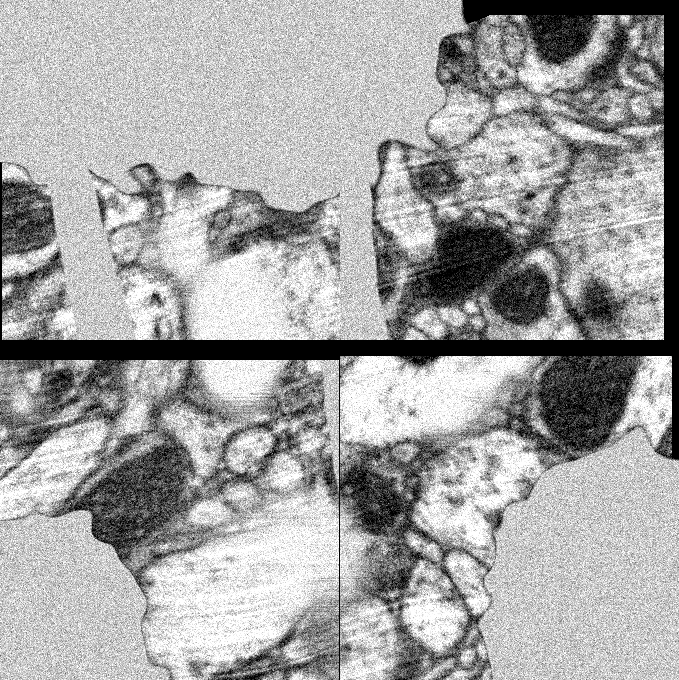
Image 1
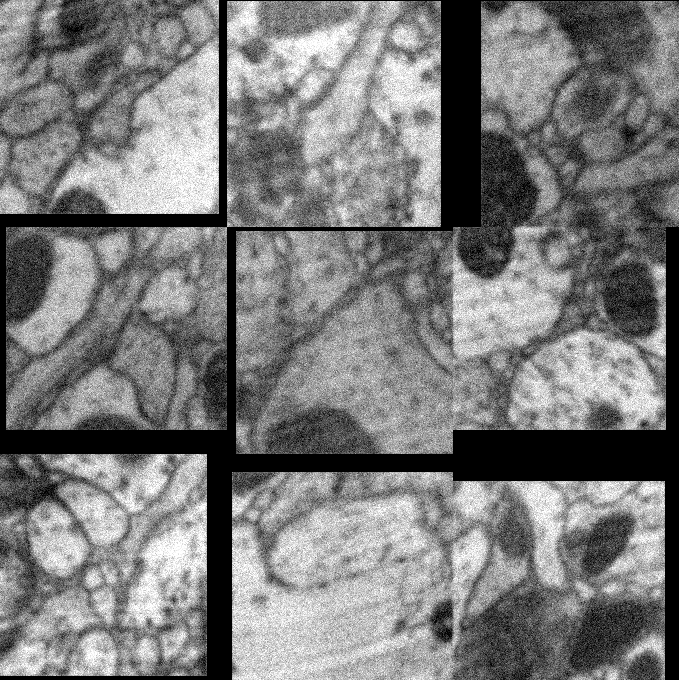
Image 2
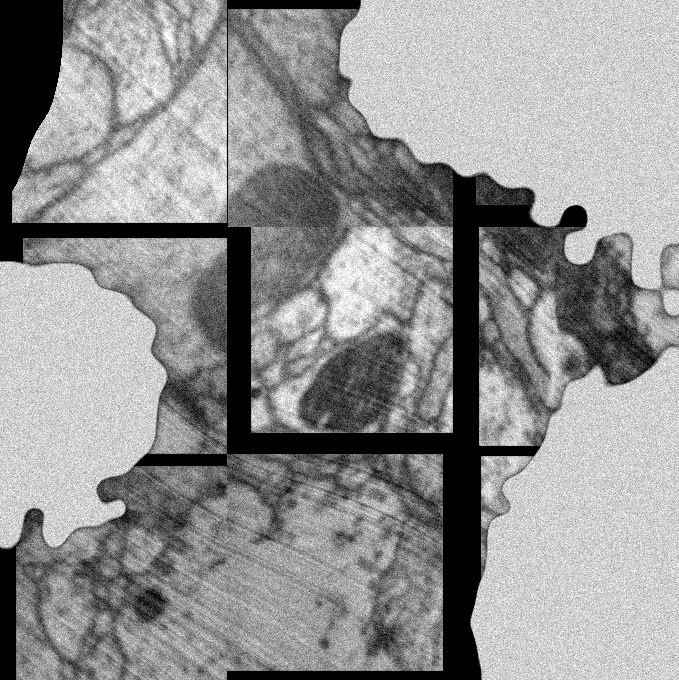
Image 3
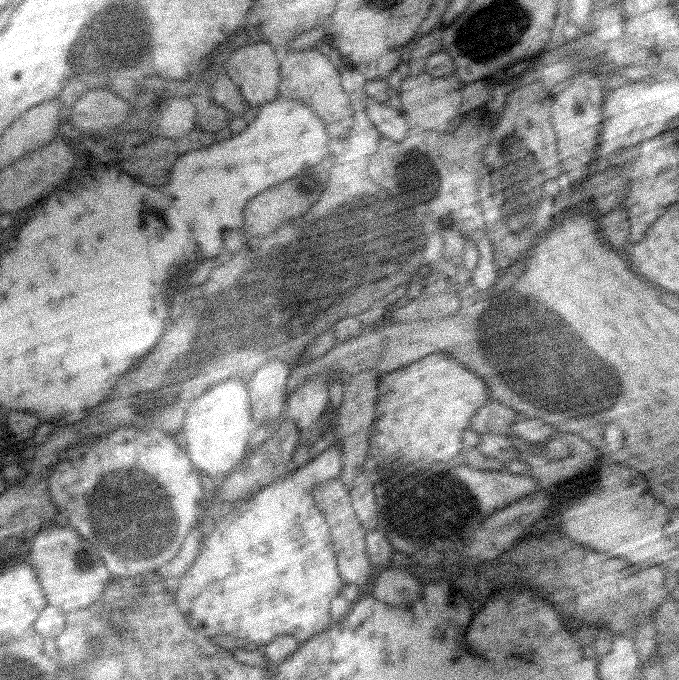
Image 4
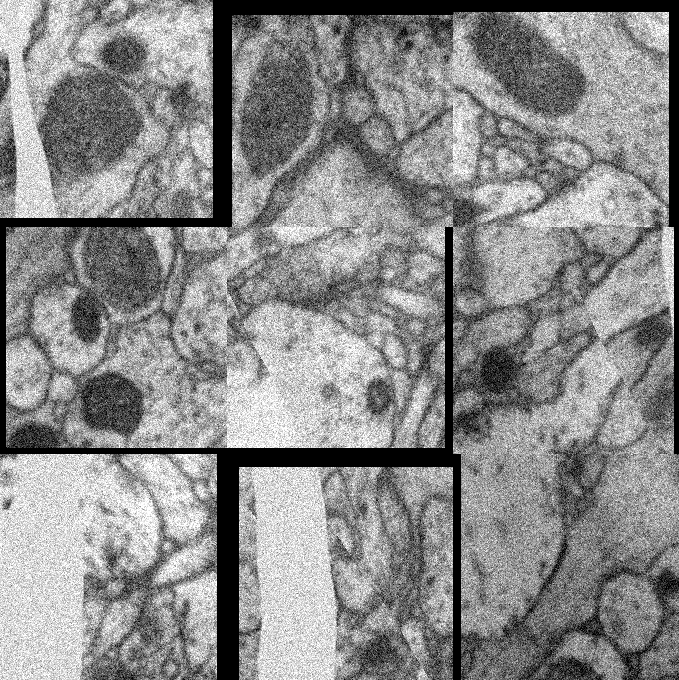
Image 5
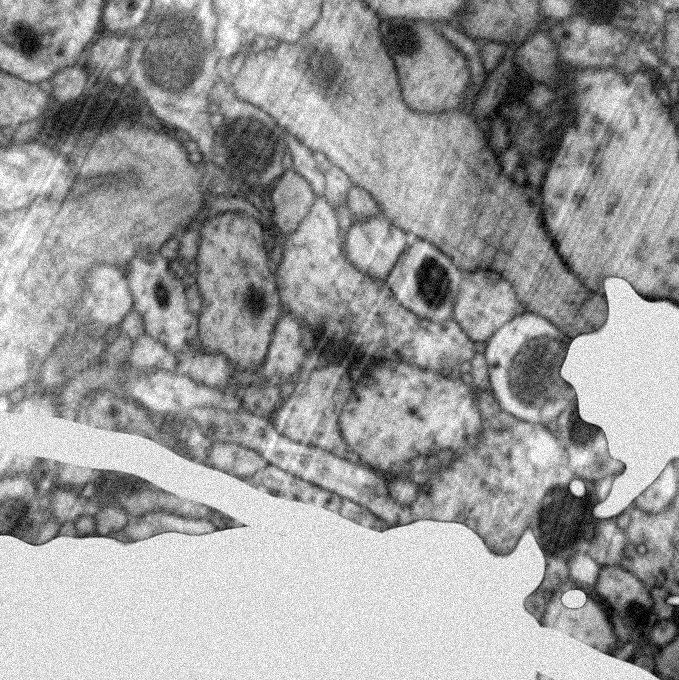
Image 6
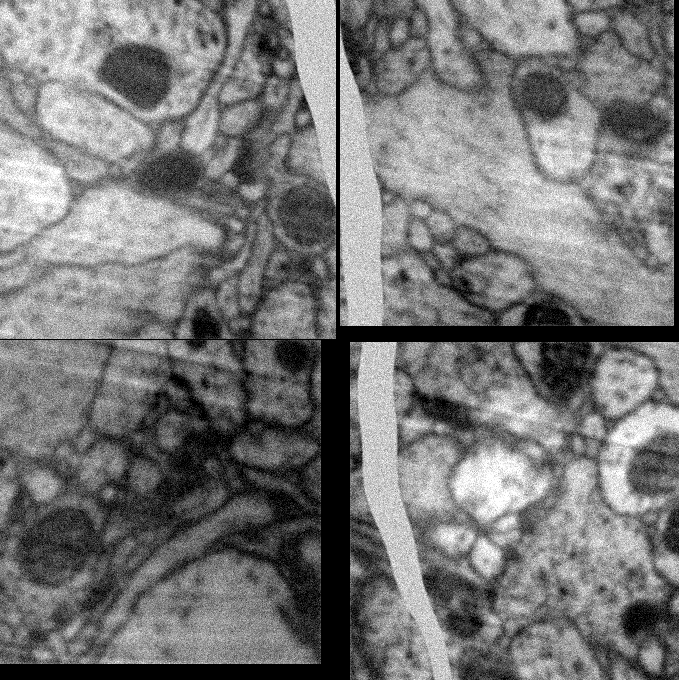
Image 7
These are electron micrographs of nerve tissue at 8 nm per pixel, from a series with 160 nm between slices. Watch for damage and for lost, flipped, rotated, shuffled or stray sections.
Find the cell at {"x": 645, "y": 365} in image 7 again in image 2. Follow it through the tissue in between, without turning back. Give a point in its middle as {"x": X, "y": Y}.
{"x": 656, "y": 308}

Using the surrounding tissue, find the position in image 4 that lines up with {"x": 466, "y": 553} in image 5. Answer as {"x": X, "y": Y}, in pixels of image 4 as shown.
{"x": 43, "y": 328}

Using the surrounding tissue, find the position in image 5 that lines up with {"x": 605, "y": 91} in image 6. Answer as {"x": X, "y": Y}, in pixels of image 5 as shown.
{"x": 492, "y": 452}

